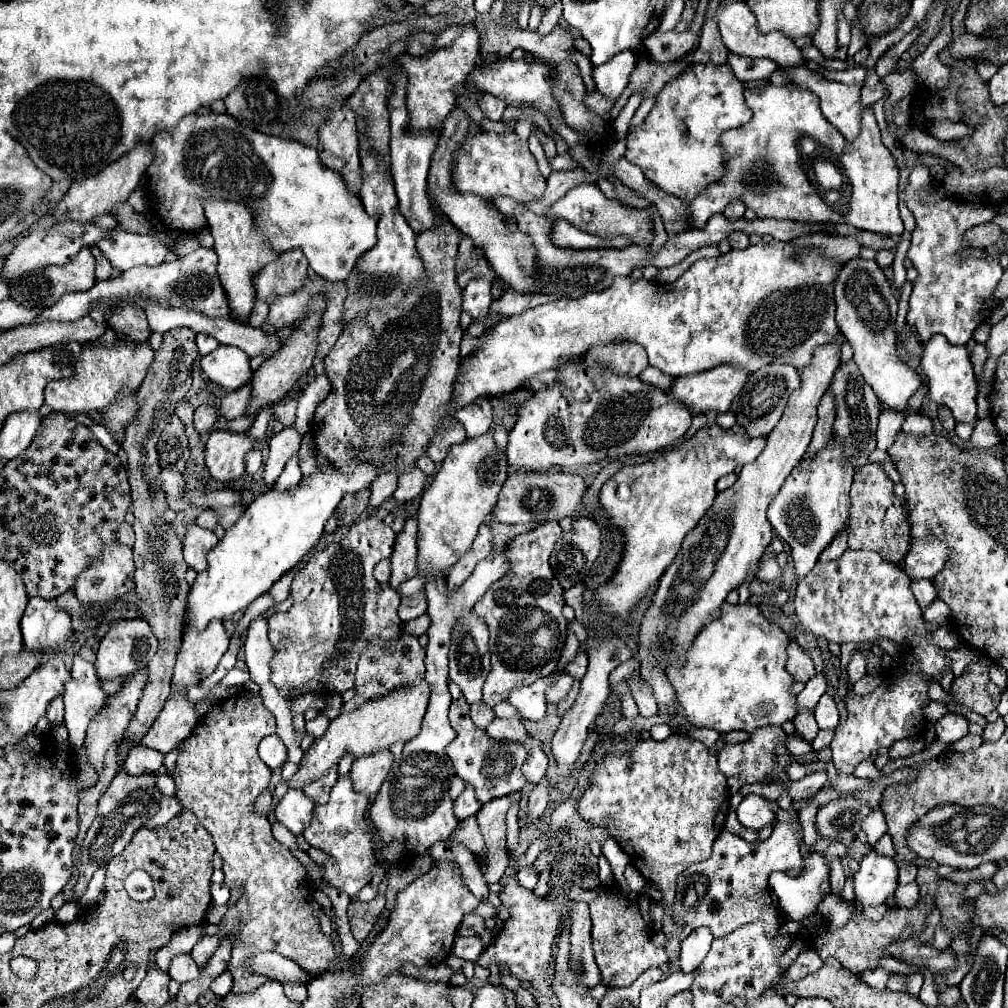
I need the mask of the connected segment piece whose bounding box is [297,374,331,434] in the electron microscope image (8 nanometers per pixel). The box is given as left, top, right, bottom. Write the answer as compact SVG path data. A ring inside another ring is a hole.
M327 374L317 376L311 384L305 386L305 390L299 396L299 406L297 406L297 428L301 430L301 434L310 431L315 408L319 406L319 402L325 400L329 392L331 392L331 382Z

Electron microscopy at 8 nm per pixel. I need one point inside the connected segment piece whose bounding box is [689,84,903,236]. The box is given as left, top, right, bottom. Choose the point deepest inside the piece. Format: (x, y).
(770, 159)

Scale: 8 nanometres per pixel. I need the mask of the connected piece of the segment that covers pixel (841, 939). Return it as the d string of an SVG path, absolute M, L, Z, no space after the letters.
M921 866L919 868L919 874L917 874L917 884L921 888L921 902L911 908L911 910L905 910L905 908L893 908L889 914L885 914L883 920L879 922L871 922L867 920L863 914L853 914L849 924L845 924L843 928L833 928L829 926L827 920L823 920L823 924L819 924L817 928L809 930L807 934L807 946L815 948L819 952L819 956L823 960L827 960L829 956L837 958L847 970L851 970L853 974L859 974L863 970L873 970L877 968L877 962L879 958L887 956L885 954L885 948L897 940L897 936L901 934L903 928L911 926L913 932L921 932L925 928L925 918L927 914L933 910L935 906L935 892L937 892L937 884L939 884L939 874L937 870L929 868L929 866Z

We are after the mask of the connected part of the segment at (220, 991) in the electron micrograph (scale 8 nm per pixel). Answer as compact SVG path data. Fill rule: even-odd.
M223 972L213 984L211 984L211 990L219 996L219 998L223 998L223 996L227 996L229 992L231 992L231 986L233 986L233 980L231 980L231 972Z

